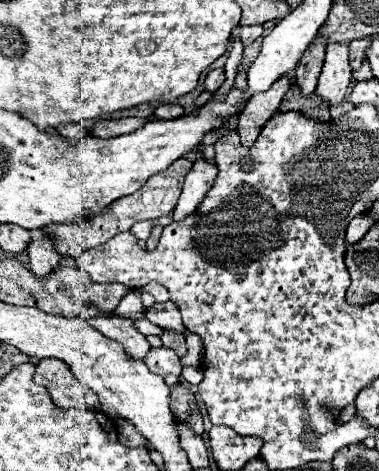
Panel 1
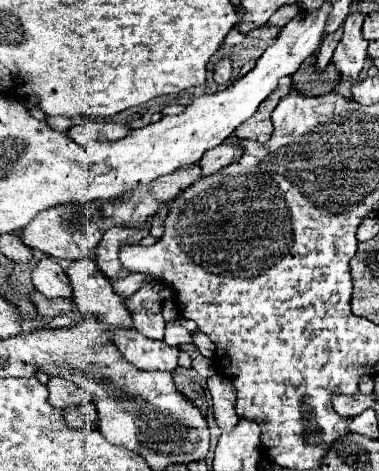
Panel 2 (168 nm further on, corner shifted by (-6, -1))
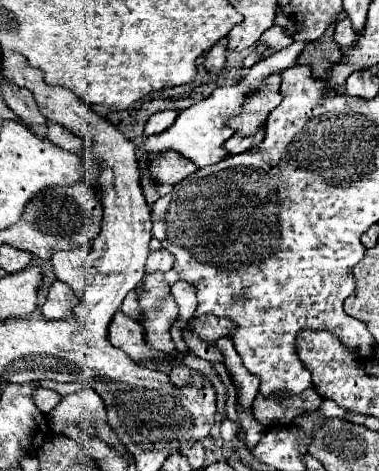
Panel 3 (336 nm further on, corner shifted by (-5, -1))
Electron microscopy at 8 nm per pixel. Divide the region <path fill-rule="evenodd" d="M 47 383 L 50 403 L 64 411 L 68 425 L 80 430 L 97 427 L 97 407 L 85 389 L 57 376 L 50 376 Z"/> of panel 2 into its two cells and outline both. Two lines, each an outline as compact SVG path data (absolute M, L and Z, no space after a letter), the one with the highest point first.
M50 376L47 383L50 403L56 408L64 410L67 407L80 405L88 398L93 399L85 389L81 389L80 385L75 385L67 379Z
M88 398L82 404L67 407L63 410L66 423L74 427L74 429L93 429L97 427L97 407L93 399Z

